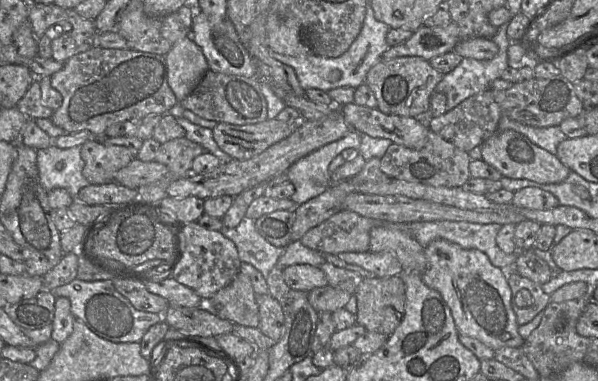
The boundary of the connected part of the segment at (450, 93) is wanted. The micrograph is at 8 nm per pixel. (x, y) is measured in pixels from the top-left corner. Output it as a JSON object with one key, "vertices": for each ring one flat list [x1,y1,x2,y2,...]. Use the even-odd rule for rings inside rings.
{"vertices":[[504,23,498,27,497,33,491,39,498,46,498,53,494,58,490,60,463,58,454,70,443,75,443,79,437,84,435,92,443,93,446,96,447,111,452,110,465,99,490,89,491,83,501,78,502,72,509,66,507,50,511,41,506,33,507,26,508,23]]}

